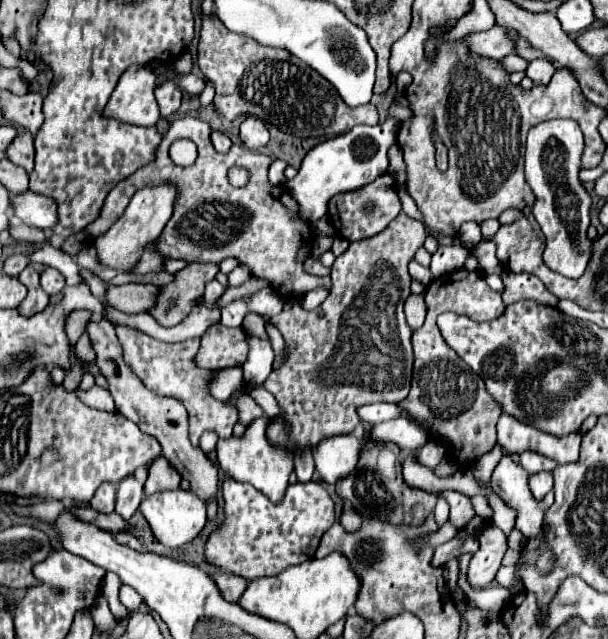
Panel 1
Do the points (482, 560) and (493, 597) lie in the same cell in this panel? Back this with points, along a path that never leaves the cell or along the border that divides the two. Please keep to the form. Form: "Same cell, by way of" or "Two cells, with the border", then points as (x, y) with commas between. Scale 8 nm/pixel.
Two cells, with the border (474, 554), (467, 571), (467, 583), (471, 587), (480, 590), (484, 590), (493, 584)

